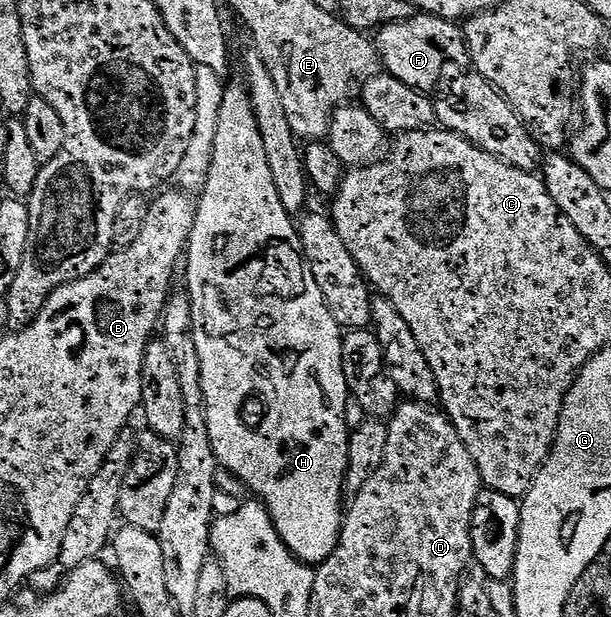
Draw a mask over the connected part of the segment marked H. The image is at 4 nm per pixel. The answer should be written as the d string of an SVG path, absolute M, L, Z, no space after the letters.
M229 83L223 91L219 124L215 131L215 151L205 186L200 189L195 204L197 214L187 242L187 260L184 262L184 265L186 264L185 281L189 284L187 292L193 312L193 338L195 347L199 347L199 367L203 379L207 431L215 447L218 466L235 474L245 484L246 490L268 509L283 543L300 561L304 561L306 565L319 566L327 560L331 551L335 551L341 538L343 524L341 501L343 502L351 432L351 425L345 422L345 412L348 411L349 405L351 409L351 394L343 371L343 347L341 346L343 330L331 315L323 299L323 291L319 291L319 283L315 283L315 275L311 275L309 264L305 261L305 255L301 251L301 234L298 226L294 218L283 207L279 199L279 191L275 191L275 179L271 179L271 167L267 164L263 138L259 136L259 123L255 123L255 107L251 107L249 91L244 84Z

